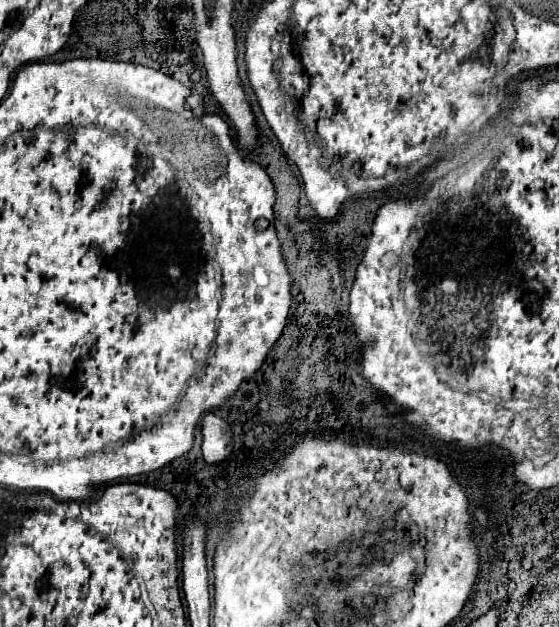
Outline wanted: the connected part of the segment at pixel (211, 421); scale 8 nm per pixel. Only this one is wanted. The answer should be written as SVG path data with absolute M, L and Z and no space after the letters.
M206 412L202 416L202 454L208 464L228 458L226 446L230 438L232 438L230 426L222 418L214 416L212 412Z

